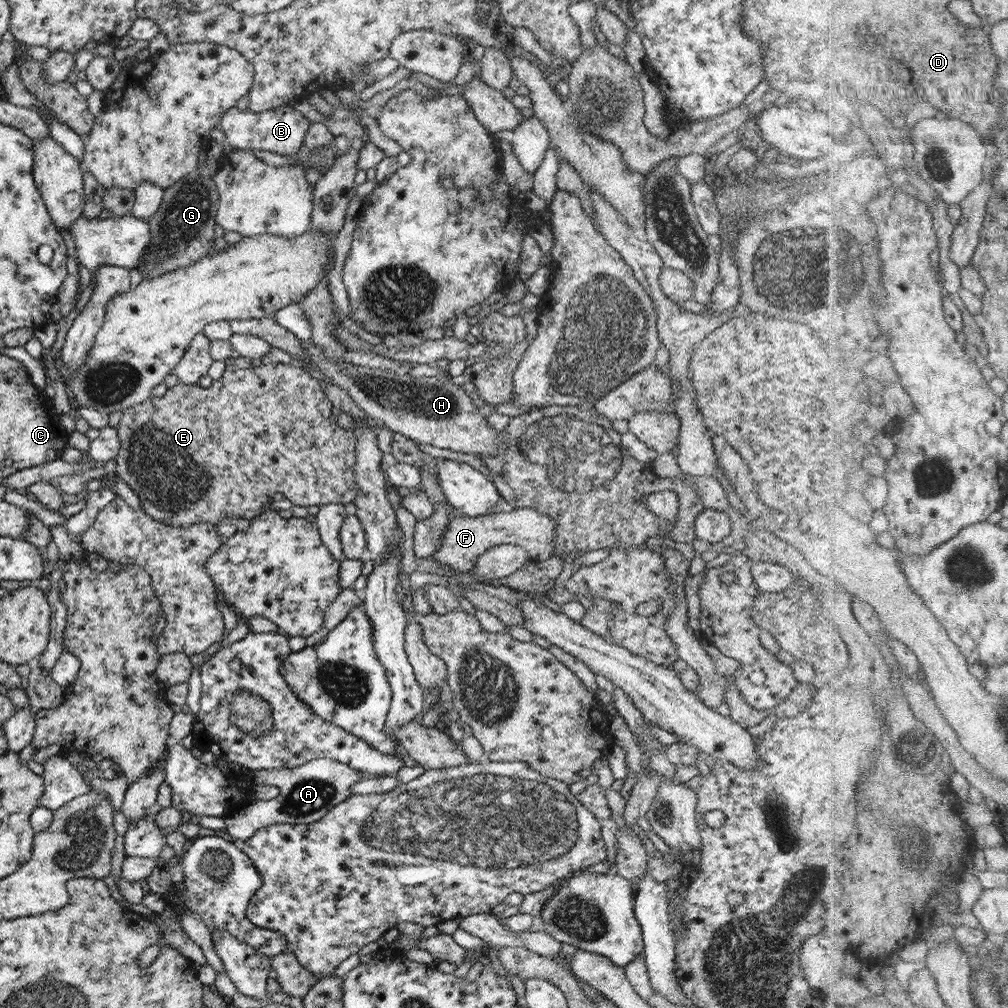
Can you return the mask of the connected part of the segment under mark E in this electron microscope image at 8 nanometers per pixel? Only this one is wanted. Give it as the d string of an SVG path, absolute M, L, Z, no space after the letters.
M295 363L260 364L245 369L227 365L221 377L212 381L207 388L198 387L196 384L179 383L167 388L161 397L149 397L135 406L123 409L116 426L120 447L113 458L116 462L115 477L136 494L143 512L153 520L174 526L188 526L198 522L219 524L224 520L235 521L238 518L252 519L267 509L275 492L282 494L295 506L320 507L329 503L342 505L351 503L358 493L353 476L356 436L351 429L346 431L335 423L336 416L331 413L331 408L331 401L326 397L324 388L305 369L296 366Z

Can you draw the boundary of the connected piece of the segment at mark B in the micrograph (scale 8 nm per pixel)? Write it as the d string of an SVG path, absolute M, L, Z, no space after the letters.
M287 104L260 113L239 111L236 107L231 107L221 115L217 127L223 131L228 148L268 150L290 158L299 150L310 123L303 114Z

